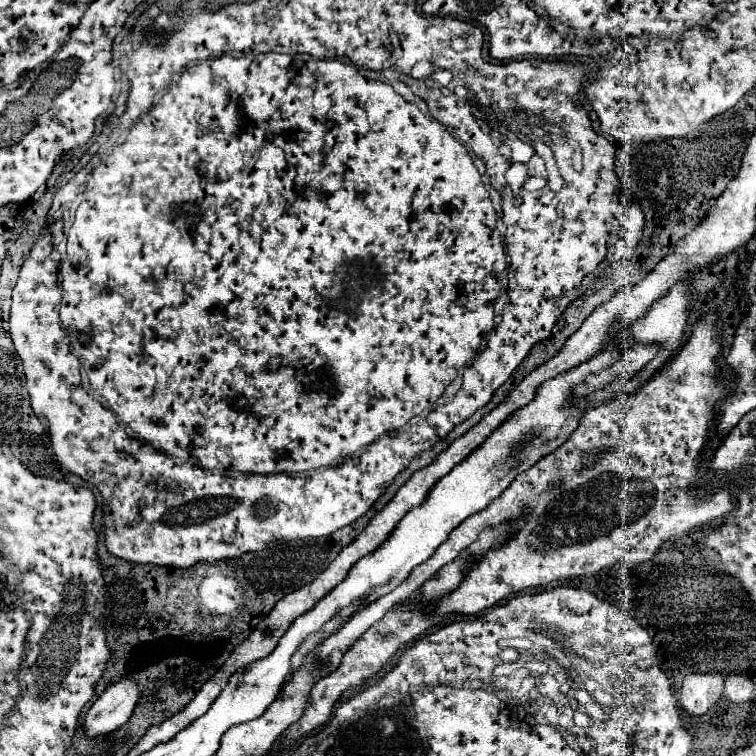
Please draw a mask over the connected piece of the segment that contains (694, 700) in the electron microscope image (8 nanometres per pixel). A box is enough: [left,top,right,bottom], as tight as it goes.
[681,674,725,716]

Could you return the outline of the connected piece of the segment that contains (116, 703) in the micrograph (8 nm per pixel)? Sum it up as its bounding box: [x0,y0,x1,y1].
[83,680,139,738]

